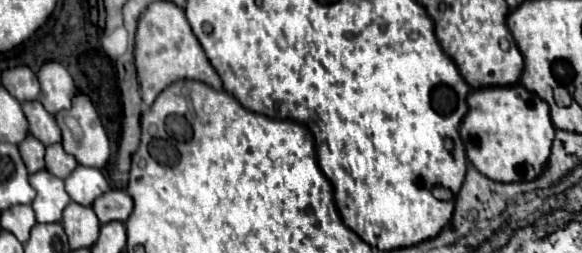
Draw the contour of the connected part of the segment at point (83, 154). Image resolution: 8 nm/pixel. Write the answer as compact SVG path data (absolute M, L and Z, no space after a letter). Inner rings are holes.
M79 94L73 100L71 110L63 110L55 118L63 130L61 144L63 144L65 152L73 154L81 166L91 166L91 168L99 168L99 170L105 168L105 164L109 160L109 138L107 138L107 132L99 120L91 100L83 94ZM69 118L81 128L79 142L75 140L75 136L69 128Z

